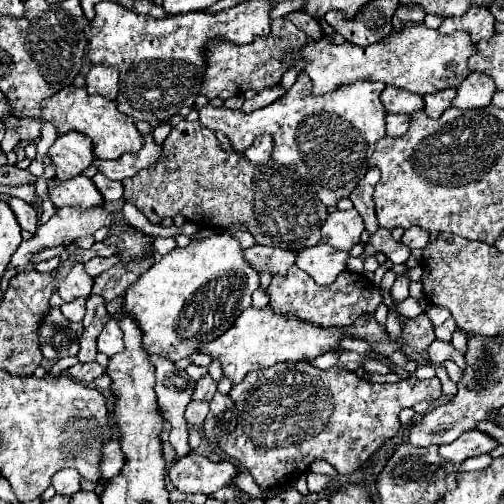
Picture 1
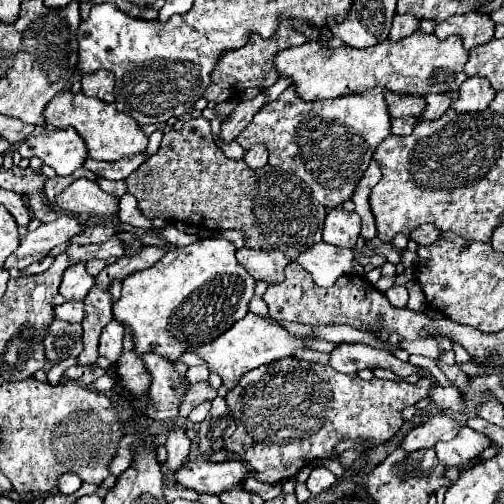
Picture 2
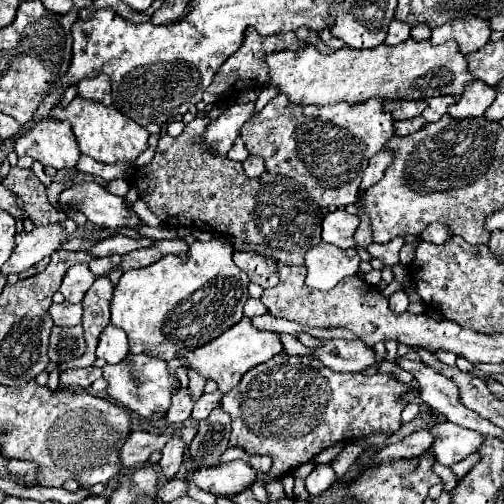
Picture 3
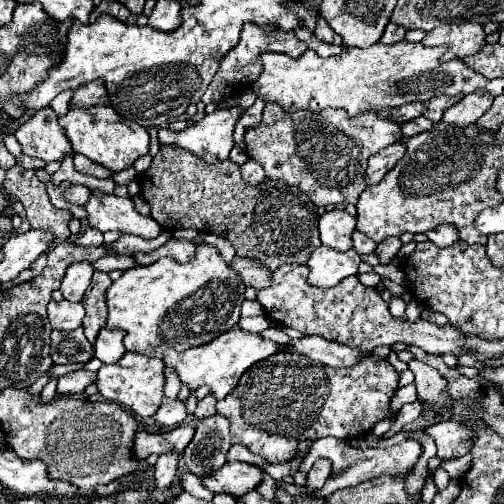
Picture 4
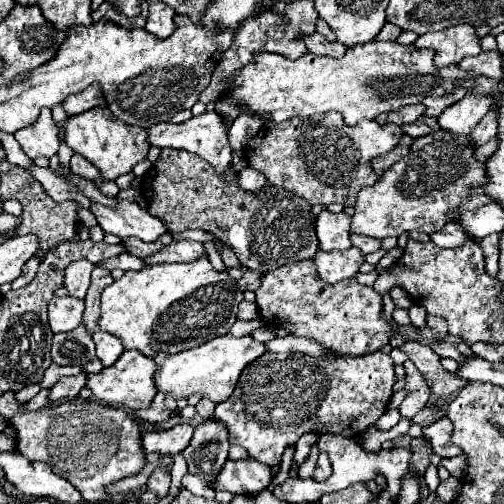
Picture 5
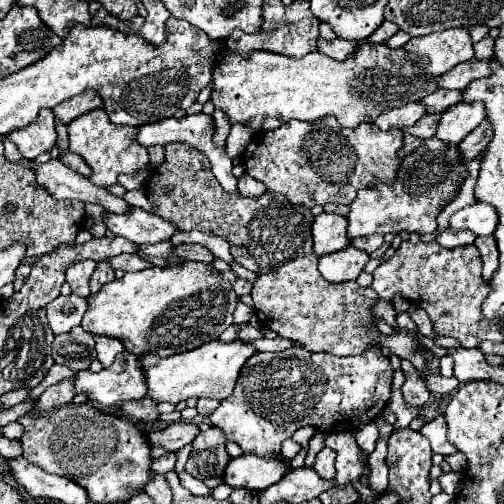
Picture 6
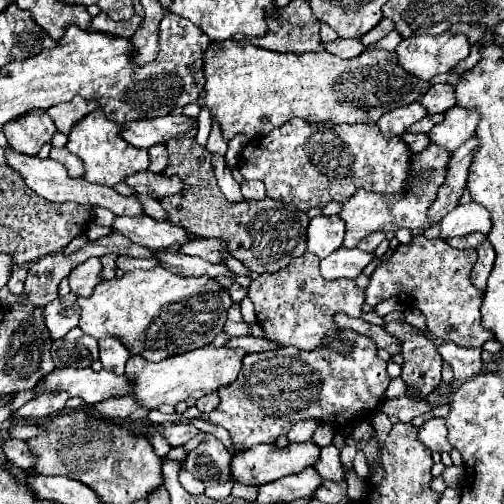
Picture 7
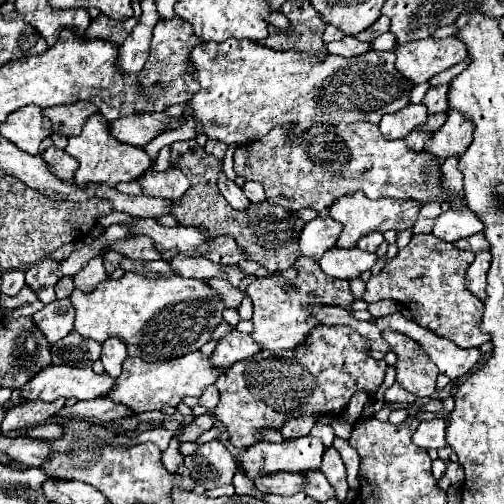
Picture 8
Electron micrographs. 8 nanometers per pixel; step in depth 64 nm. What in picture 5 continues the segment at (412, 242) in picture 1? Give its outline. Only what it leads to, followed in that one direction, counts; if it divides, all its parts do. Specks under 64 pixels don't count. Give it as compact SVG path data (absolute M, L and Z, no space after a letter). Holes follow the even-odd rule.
M448 222L444 224L444 228L440 232L434 232L430 234L432 242L438 244L440 248L458 248L462 246L466 240L470 240L466 234L464 234L464 228L460 228L456 222Z

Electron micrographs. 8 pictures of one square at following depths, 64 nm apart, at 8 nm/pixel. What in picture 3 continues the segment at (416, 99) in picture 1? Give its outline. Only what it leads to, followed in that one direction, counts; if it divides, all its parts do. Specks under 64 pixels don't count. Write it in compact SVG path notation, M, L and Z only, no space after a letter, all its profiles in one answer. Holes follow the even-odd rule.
M412 100L412 102L384 102L384 110L390 112L394 116L394 120L408 120L408 118L416 118L426 110L426 102L424 100Z

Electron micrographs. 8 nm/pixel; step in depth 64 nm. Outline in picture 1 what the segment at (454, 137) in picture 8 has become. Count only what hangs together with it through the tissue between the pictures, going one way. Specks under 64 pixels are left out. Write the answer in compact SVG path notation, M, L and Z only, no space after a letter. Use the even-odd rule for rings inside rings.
M472 72L456 90L456 98L454 98L454 106L460 110L468 110L468 108L484 108L492 102L492 96L496 92L496 86L492 84L490 76Z

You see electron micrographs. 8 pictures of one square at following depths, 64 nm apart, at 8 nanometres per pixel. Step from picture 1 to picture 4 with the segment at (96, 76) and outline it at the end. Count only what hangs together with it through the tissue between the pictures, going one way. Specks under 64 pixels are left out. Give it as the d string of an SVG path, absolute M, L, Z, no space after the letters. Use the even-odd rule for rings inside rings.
M94 80L94 82L80 86L70 100L70 108L90 108L96 104L104 104L104 106L110 104L102 80Z

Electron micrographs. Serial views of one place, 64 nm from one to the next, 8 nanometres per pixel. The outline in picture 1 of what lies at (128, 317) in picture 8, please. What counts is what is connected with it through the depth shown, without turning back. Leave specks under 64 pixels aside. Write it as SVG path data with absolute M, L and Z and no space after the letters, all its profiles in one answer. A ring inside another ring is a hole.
M214 234L204 240L192 240L190 246L174 248L172 252L160 256L150 270L128 286L122 310L124 314L132 316L142 330L142 346L146 352L162 354L176 362L194 354L200 344L208 344L232 328L236 318L252 304L252 292L258 286L260 278L256 272L252 272L252 268L248 268L238 240L228 234Z

